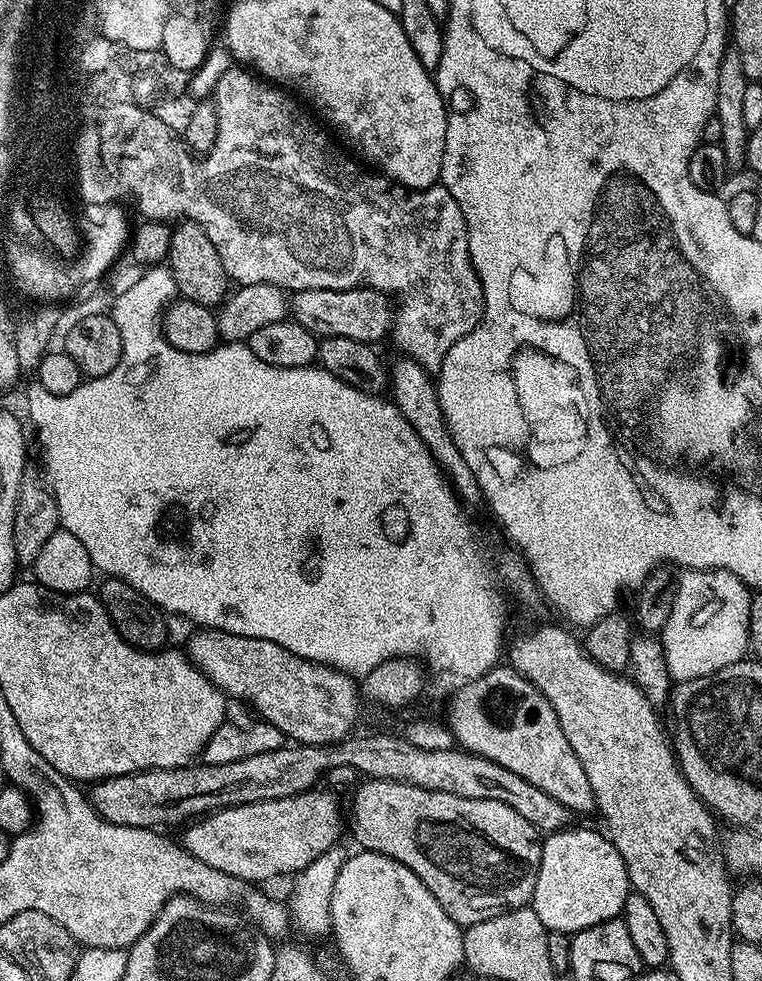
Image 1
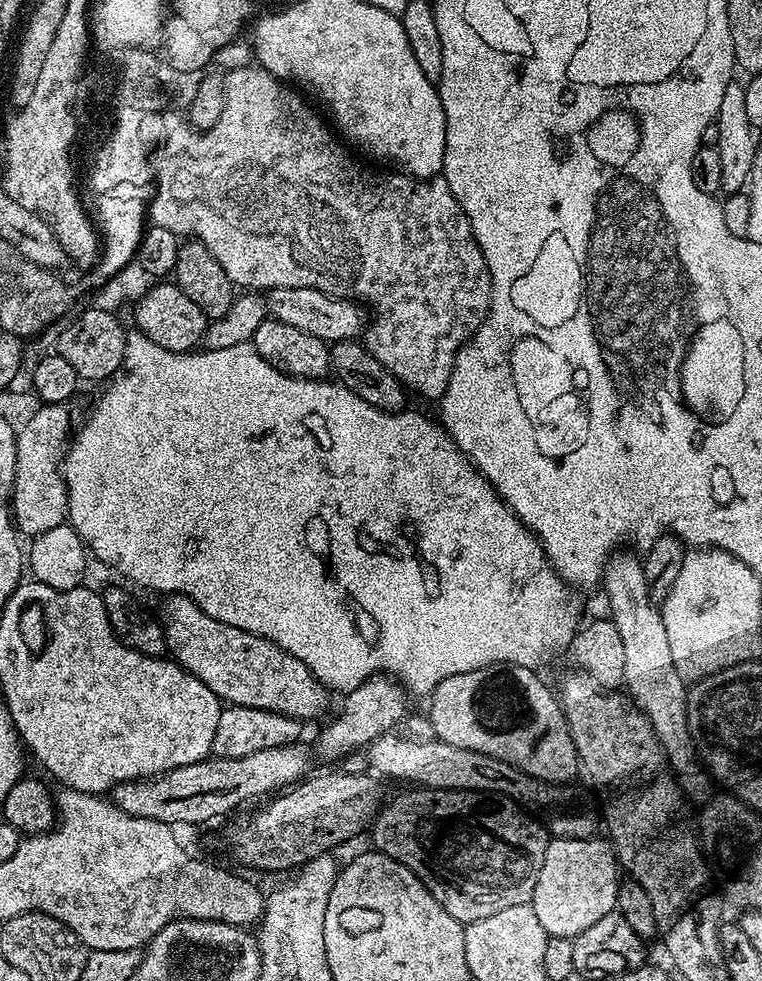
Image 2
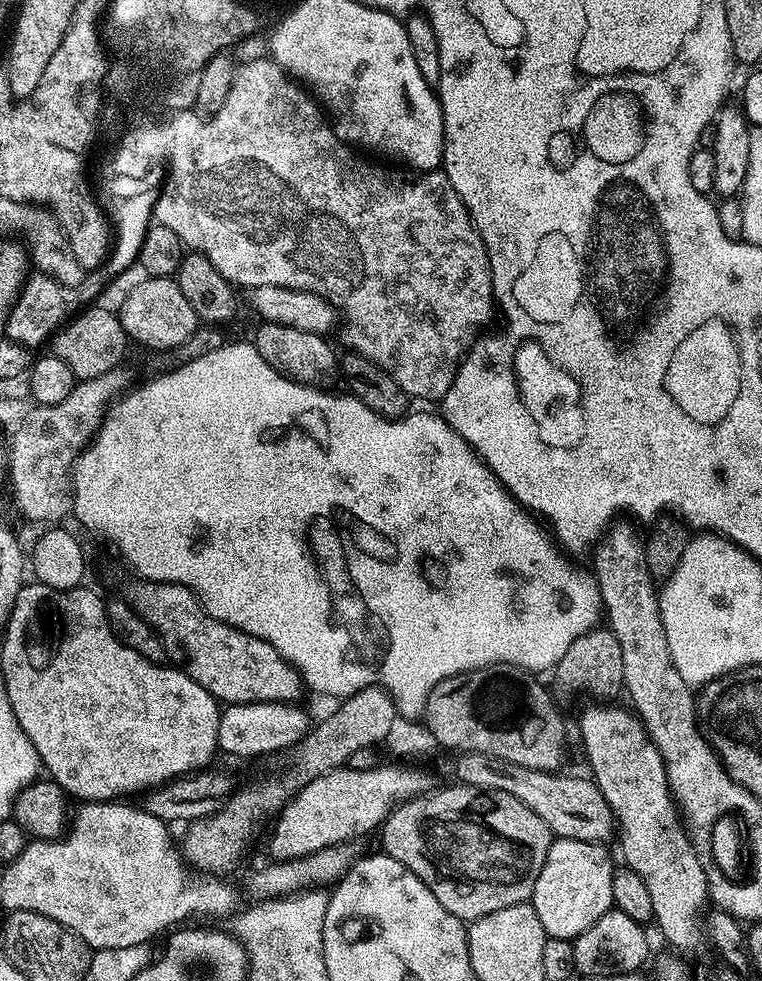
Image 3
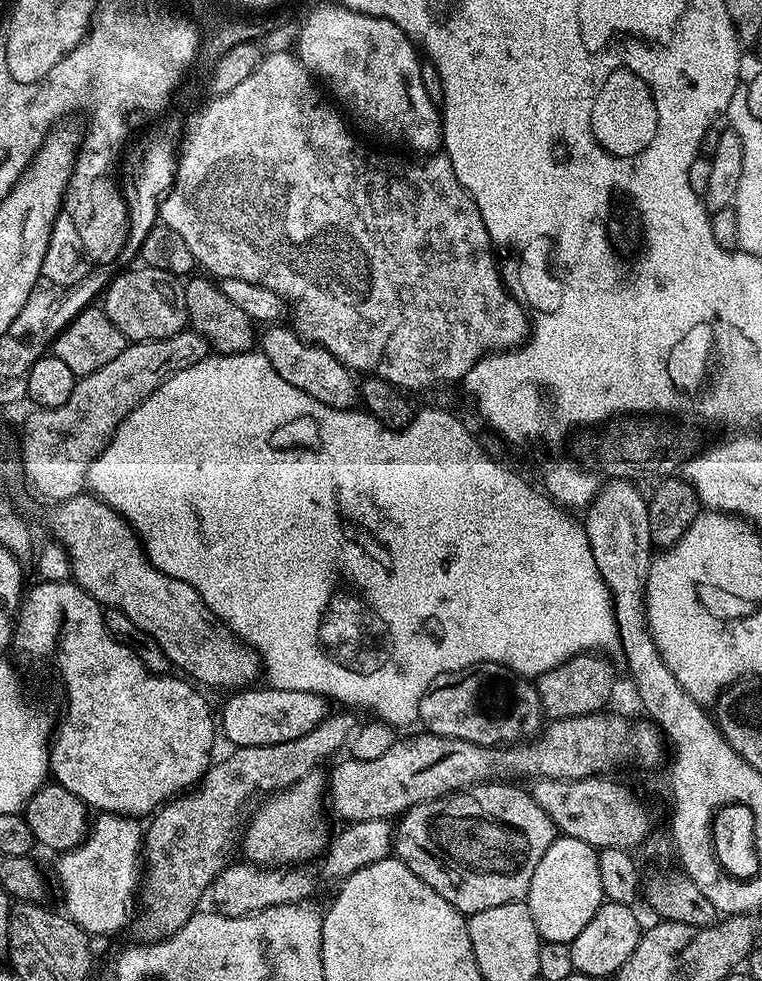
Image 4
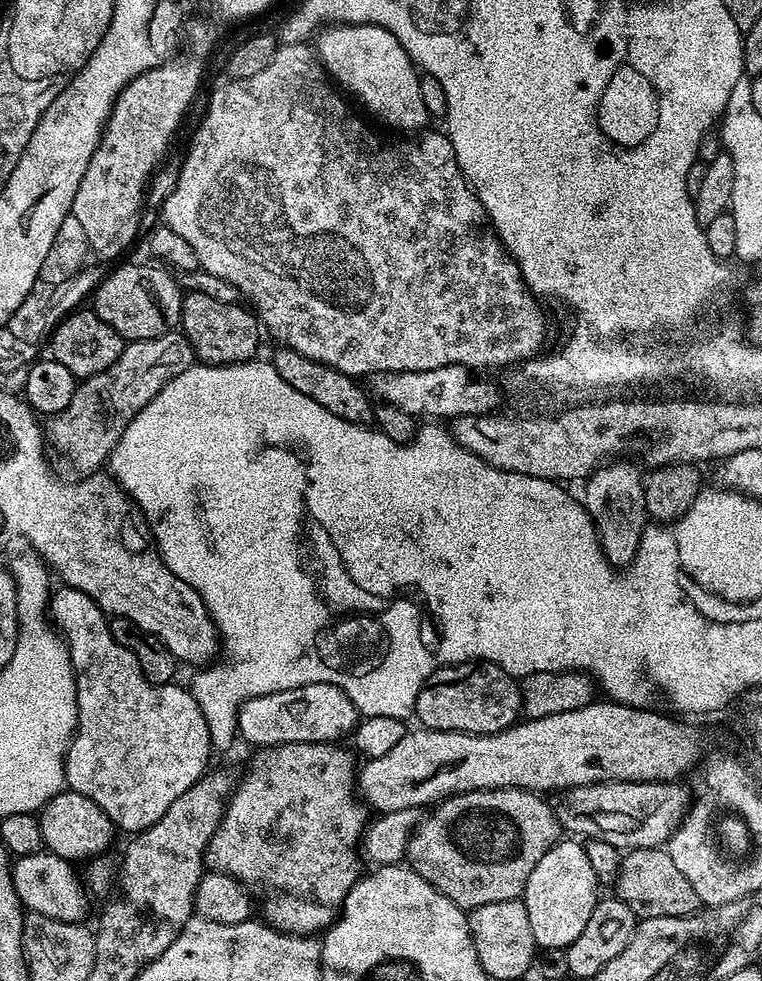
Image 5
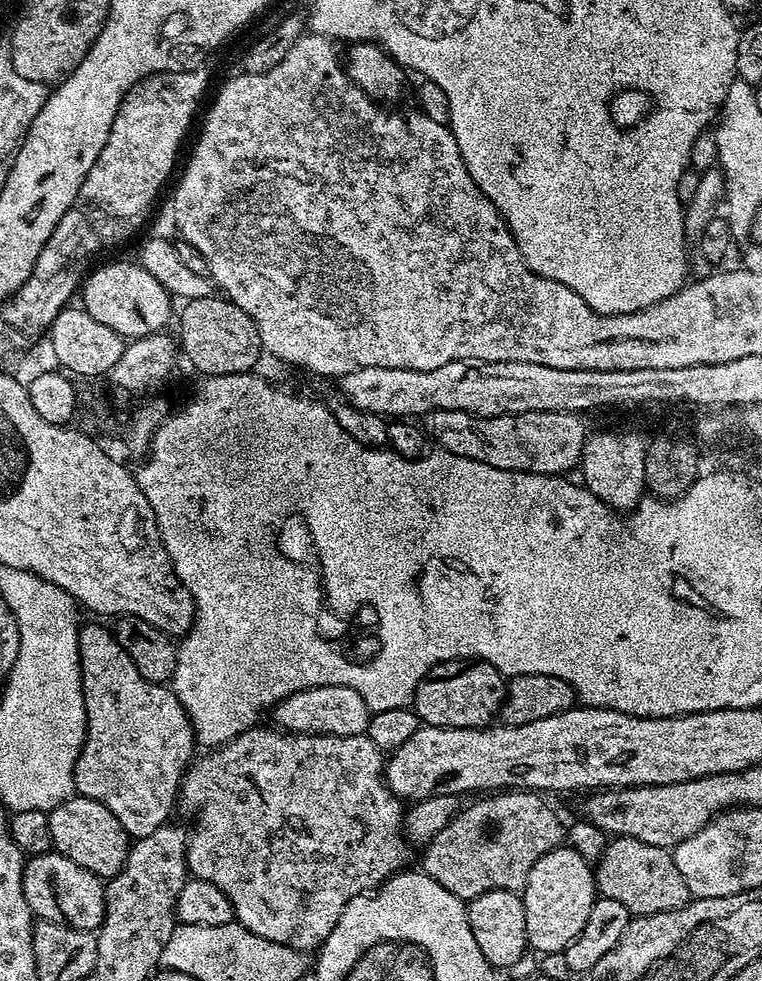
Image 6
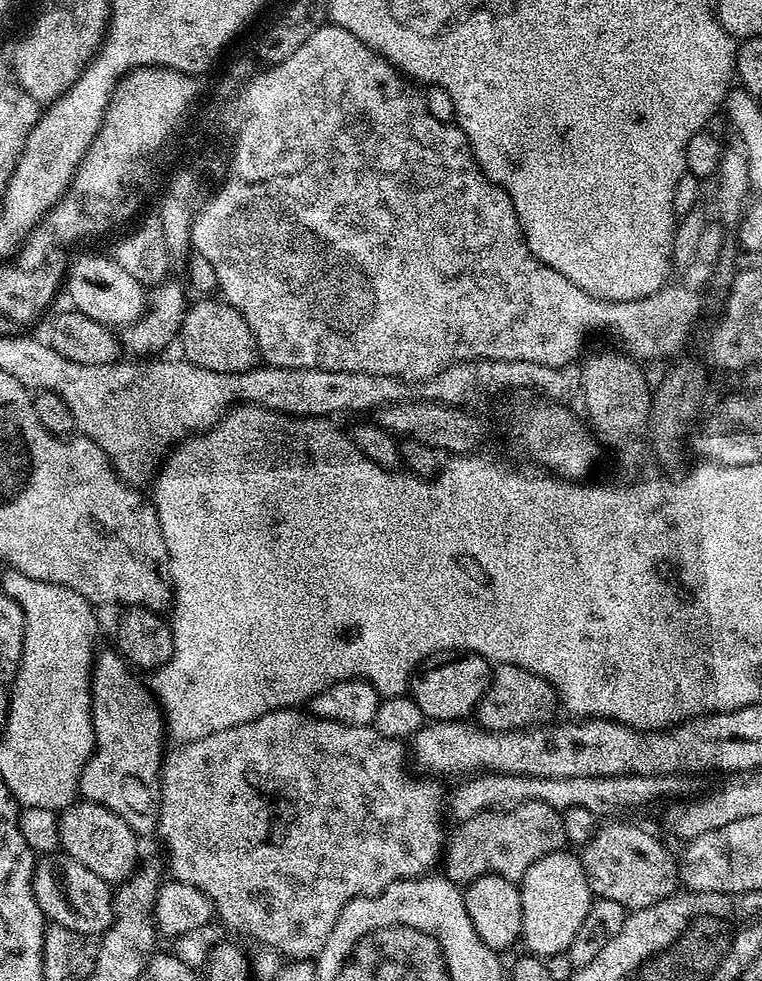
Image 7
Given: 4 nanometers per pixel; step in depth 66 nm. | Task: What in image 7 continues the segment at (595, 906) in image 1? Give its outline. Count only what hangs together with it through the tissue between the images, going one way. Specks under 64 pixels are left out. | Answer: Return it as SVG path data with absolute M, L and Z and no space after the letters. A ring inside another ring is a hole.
M561 850L538 858L518 881L518 887L522 898L520 935L522 944L528 947L525 949L541 958L567 952L594 899L579 855L572 853L571 856L568 850Z

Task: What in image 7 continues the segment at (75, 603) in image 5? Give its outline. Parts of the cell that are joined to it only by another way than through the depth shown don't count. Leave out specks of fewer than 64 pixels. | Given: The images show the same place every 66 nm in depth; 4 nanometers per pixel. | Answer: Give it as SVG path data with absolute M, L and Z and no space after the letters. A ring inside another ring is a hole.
M115 650L101 651L92 665L92 725L96 748L82 770L78 792L83 799L106 806L118 814L126 826L135 830L137 837L145 838L155 833L160 813L160 765L166 755L166 729L164 714L151 687L135 675L139 676Z

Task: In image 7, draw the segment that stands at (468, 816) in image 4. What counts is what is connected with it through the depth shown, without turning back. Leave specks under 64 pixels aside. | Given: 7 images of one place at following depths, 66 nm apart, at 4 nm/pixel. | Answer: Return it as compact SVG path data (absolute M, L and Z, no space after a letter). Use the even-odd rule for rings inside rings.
M526 802L519 804L509 812L479 812L474 818L457 823L451 829L444 846L442 872L447 879L457 886L473 884L480 876L501 876L507 880L518 882L538 862L538 858L546 858L546 854L554 854L565 847L562 818L555 808L542 802Z

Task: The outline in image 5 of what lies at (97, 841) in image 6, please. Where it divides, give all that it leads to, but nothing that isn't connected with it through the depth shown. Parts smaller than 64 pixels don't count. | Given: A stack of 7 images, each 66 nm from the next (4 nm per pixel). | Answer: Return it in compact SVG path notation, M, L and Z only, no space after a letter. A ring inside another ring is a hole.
M71 790L58 793L50 802L46 802L38 813L44 848L58 854L63 860L73 862L91 861L100 858L112 840L114 825L110 817L98 806L98 802L90 802L86 794L78 794Z

